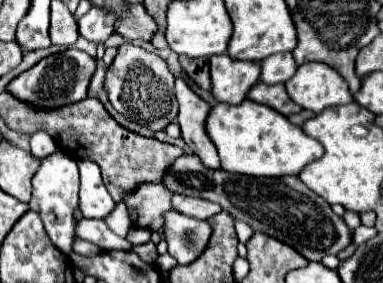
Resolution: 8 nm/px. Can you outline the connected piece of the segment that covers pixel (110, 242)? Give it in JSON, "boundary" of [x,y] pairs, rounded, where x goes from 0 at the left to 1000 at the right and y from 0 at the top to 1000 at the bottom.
{"boundary":[[[211,770],[201,784],[201,834],[211,848],[232,848],[232,855],[253,862],[274,890],[279,883],[337,883],[342,876],[342,862],[326,841],[311,841],[305,827],[295,827],[269,777]]]}

